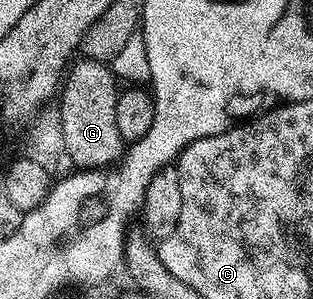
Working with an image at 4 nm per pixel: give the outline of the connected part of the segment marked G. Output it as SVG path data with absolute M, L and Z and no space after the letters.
M77 59L64 74L59 89L62 111L61 144L78 170L103 169L112 166L123 152L119 126L115 123L115 103L119 82L104 61Z

